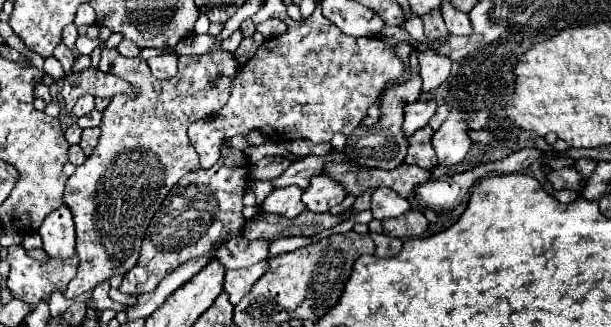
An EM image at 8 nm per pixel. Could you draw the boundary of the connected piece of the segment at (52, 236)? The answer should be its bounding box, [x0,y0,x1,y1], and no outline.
[37,206,75,258]

